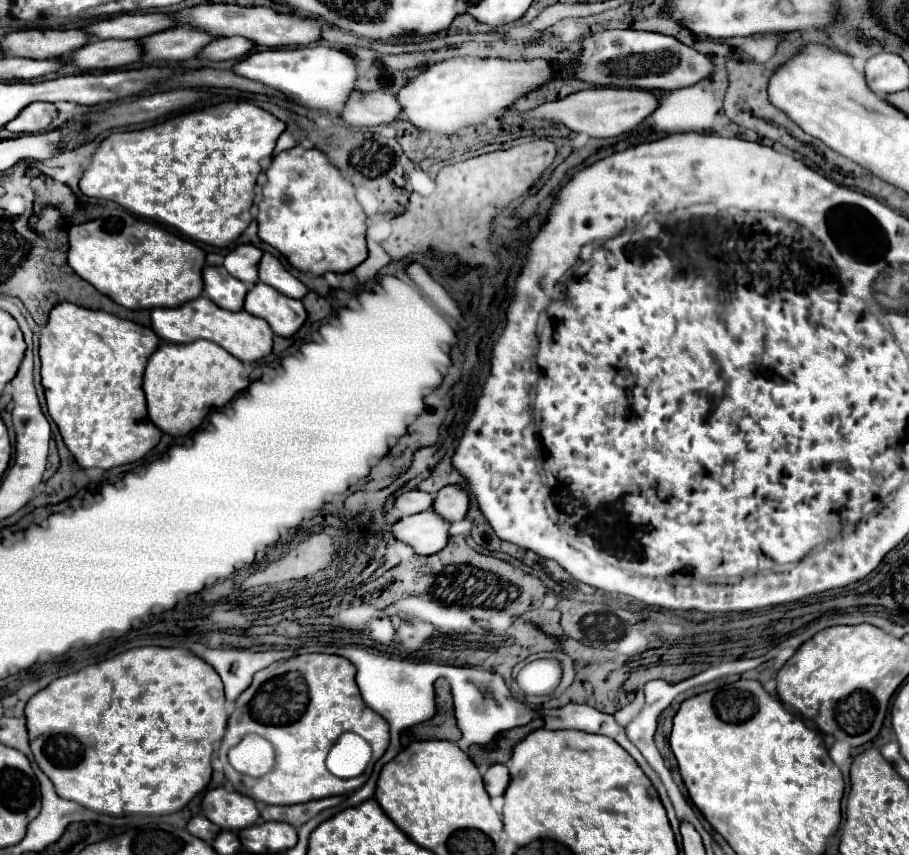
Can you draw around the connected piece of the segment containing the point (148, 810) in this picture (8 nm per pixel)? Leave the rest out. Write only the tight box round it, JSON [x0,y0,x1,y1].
[25,647,227,817]

